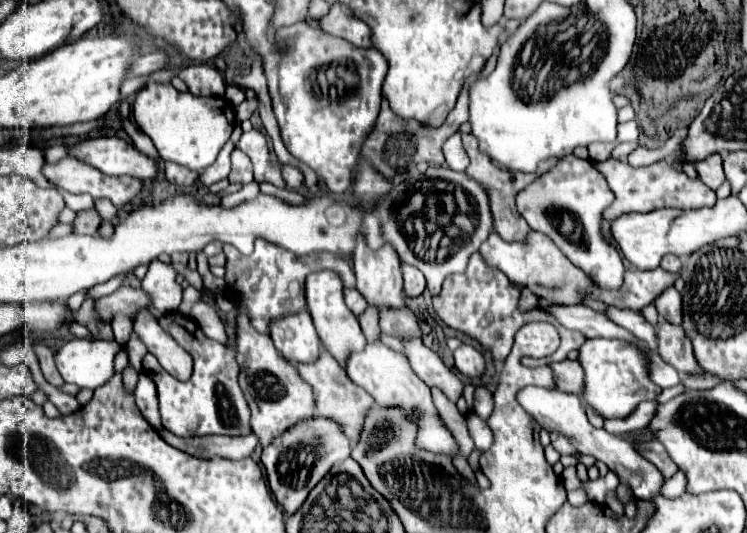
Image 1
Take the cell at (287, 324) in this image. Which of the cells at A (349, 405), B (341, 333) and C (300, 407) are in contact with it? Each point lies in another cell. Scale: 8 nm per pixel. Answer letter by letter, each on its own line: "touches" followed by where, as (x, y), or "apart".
A: touches (312, 362)
B: touches (315, 328)
C: touches (279, 353)

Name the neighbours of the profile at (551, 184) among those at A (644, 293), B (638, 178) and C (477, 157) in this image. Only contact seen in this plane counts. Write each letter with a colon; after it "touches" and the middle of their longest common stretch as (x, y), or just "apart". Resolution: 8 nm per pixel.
A: touches (622, 278)
B: touches (607, 184)
C: touches (518, 210)

